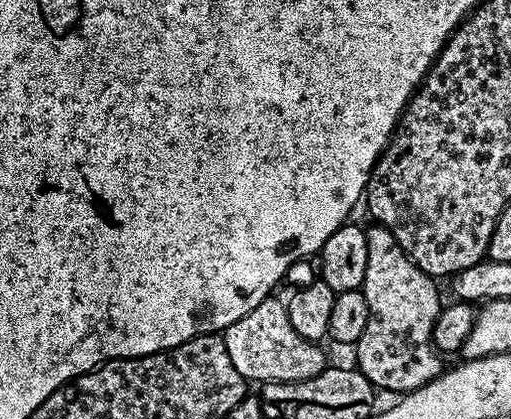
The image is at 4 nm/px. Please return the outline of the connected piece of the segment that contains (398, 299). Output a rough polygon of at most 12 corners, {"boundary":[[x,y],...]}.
{"boundary":[[370,226],[356,370],[408,393],[443,370],[443,306],[388,229]]}

